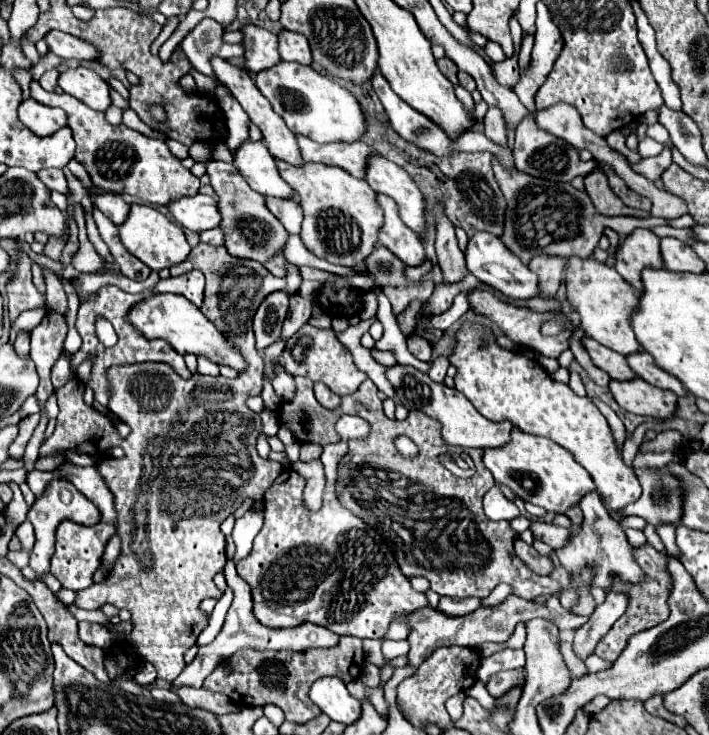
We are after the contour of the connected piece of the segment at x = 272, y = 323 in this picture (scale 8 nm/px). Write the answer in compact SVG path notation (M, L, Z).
M279 290L269 294L253 318L257 350L267 348L281 336L281 326L285 318L287 318L287 292Z

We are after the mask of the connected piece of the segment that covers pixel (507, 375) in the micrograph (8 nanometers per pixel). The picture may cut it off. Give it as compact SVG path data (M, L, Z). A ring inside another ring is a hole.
M463 324L461 330L457 332L457 346L451 354L451 364L457 368L455 388L459 392L463 392L469 398L469 402L485 418L489 418L493 422L501 422L507 418L513 422L513 426L521 428L523 432L551 438L553 442L557 442L571 454L575 454L575 460L591 474L593 482L597 484L597 490L599 490L607 510L621 510L623 506L627 506L629 502L635 502L639 498L639 494L641 494L639 480L635 478L633 470L627 468L623 464L621 456L617 454L617 446L615 446L611 428L609 428L605 416L599 412L599 408L589 398L577 396L567 384L549 378L549 374L533 358L527 358L525 354L519 354L519 352L499 348L495 344L495 338L479 324Z

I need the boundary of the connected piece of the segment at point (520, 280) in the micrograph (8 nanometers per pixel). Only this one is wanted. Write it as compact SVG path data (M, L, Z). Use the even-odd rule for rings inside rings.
M477 232L465 248L465 260L467 260L467 270L481 282L493 286L495 290L503 292L505 296L511 298L531 298L537 296L537 276L519 262L519 258L515 258L515 254L511 254L503 242L487 232Z

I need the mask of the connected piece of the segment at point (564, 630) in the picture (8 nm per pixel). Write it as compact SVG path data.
M557 594L549 596L543 604L535 604L535 602L521 600L517 596L509 596L505 602L497 604L497 606L479 606L477 610L465 614L465 616L447 616L443 614L441 610L437 608L431 608L431 606L425 606L423 610L413 610L411 614L395 614L395 620L399 622L405 622L409 626L409 636L407 636L407 642L411 646L407 658L409 658L409 664L407 666L413 666L413 668L419 668L423 664L423 660L427 660L437 648L441 646L467 646L467 648L473 648L473 646L479 646L479 644L485 644L485 642L503 642L509 638L509 634L513 632L513 628L519 624L519 622L525 622L525 620L531 620L531 618L545 618L549 622L555 622L559 626L559 636L562 640L569 643L572 642L574 631L577 626L583 626L587 622L585 616L571 616L569 610L565 610L557 598Z

